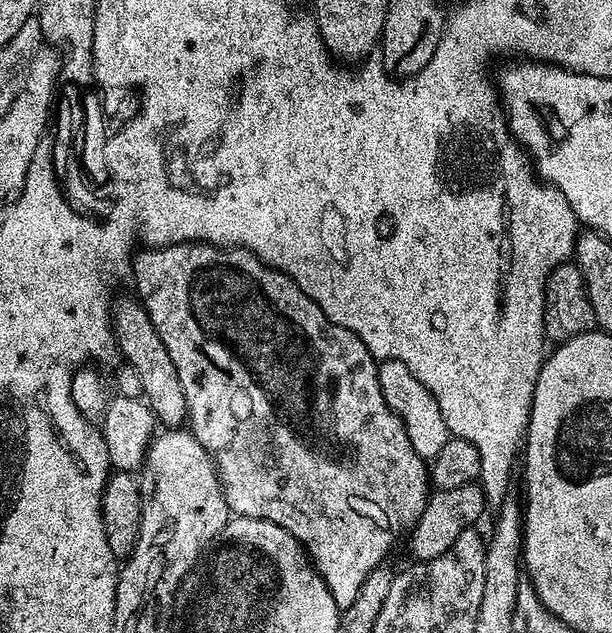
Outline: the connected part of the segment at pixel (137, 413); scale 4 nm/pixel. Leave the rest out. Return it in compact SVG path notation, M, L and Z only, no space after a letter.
M86 365L77 369L71 379L71 398L81 414L92 419L102 413L98 428L106 443L109 464L117 472L135 472L139 470L147 457L148 447L156 431L156 418L147 402L141 398L126 399L119 395L112 396L106 406L106 395L102 391L102 379Z

